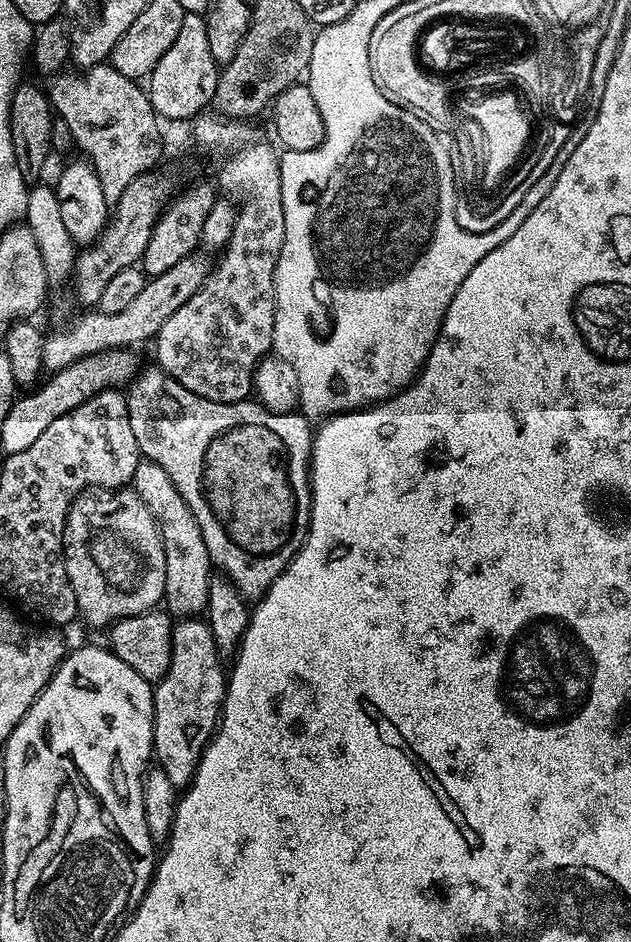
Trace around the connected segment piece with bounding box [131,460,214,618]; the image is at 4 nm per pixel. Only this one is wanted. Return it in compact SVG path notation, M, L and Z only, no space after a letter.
M144 460L134 470L131 487L146 502L146 510L154 514L156 525L162 538L162 550L166 554L166 586L163 603L167 611L176 618L196 618L208 607L208 587L214 575L212 559L206 550L206 542L202 542L202 532L198 530L198 522L194 522L194 514L190 514L190 506L178 494L174 482L162 466Z

